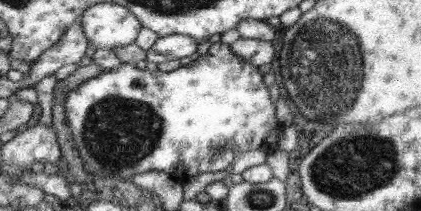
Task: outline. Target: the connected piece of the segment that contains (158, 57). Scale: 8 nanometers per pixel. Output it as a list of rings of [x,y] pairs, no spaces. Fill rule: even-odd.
[[[185,35],[158,37],[153,47],[146,51],[146,60],[159,64],[173,61],[173,59],[183,59],[183,57],[193,55],[197,51],[198,44],[195,39]]]

